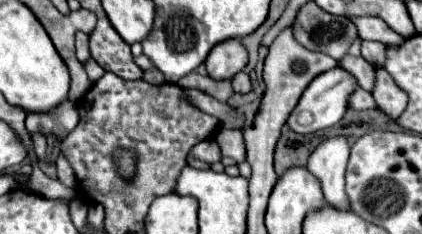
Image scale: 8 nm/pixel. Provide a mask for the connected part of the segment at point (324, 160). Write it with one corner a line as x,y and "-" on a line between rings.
332,137
322,141
308,159
308,169
320,179
324,197
330,205
348,209
348,195
344,191
344,171
350,157
350,143
346,137

